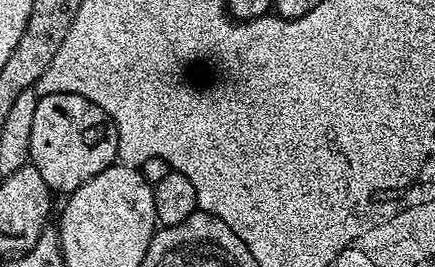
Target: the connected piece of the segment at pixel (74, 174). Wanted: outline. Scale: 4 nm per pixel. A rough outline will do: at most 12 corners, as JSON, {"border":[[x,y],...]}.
{"border":[[39,96],[29,164],[55,194],[118,161],[96,103]]}

